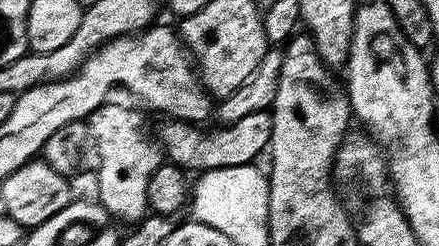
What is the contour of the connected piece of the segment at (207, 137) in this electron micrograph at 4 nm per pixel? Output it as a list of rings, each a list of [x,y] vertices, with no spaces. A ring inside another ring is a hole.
[[[268,110],[250,112],[250,116],[242,116],[242,120],[236,120],[229,126],[217,125],[217,130],[204,130],[208,128],[190,122],[168,120],[165,123],[158,137],[163,157],[171,165],[181,166],[186,172],[246,166],[255,163],[256,157],[272,145],[272,115]]]

